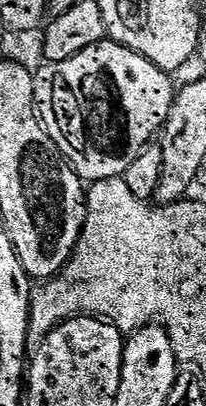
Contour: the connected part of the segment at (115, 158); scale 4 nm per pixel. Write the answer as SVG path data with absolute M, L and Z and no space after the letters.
M103 40L92 48L84 48L84 52L68 60L39 67L34 74L34 104L38 121L66 165L83 183L93 184L100 180L120 178L125 175L132 160L141 156L165 127L176 93L176 86L170 83L170 78L167 71L152 64L144 56L116 41Z

